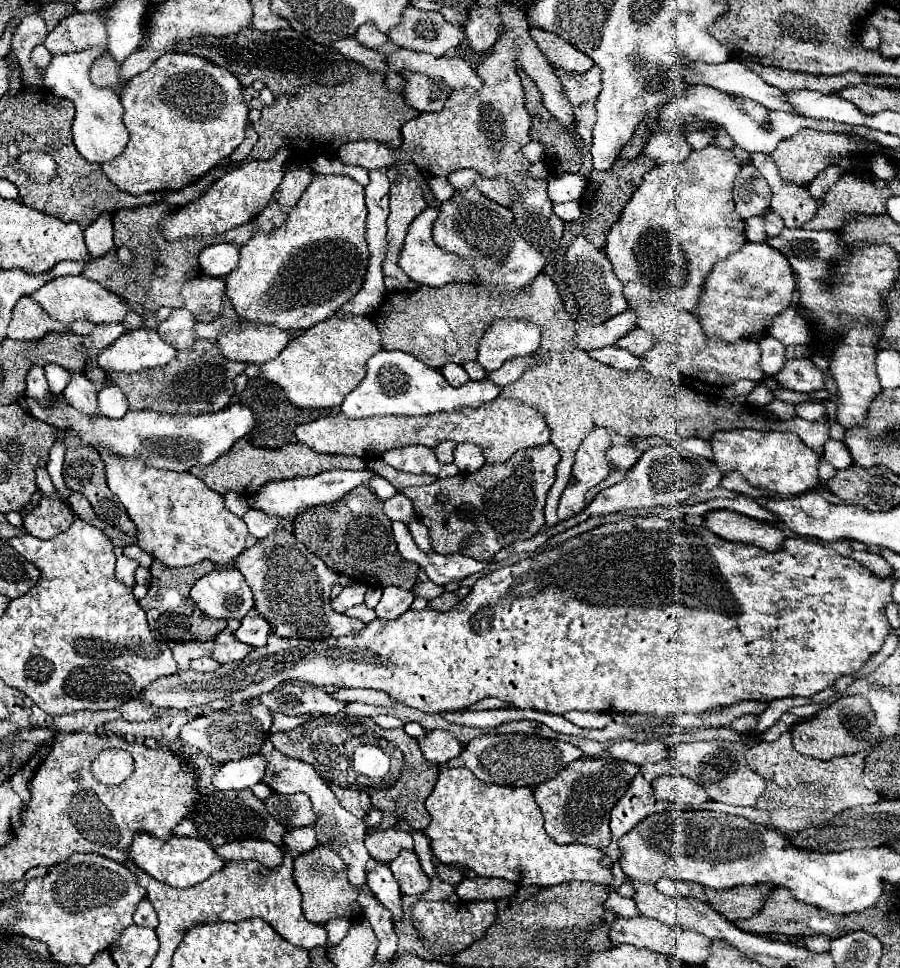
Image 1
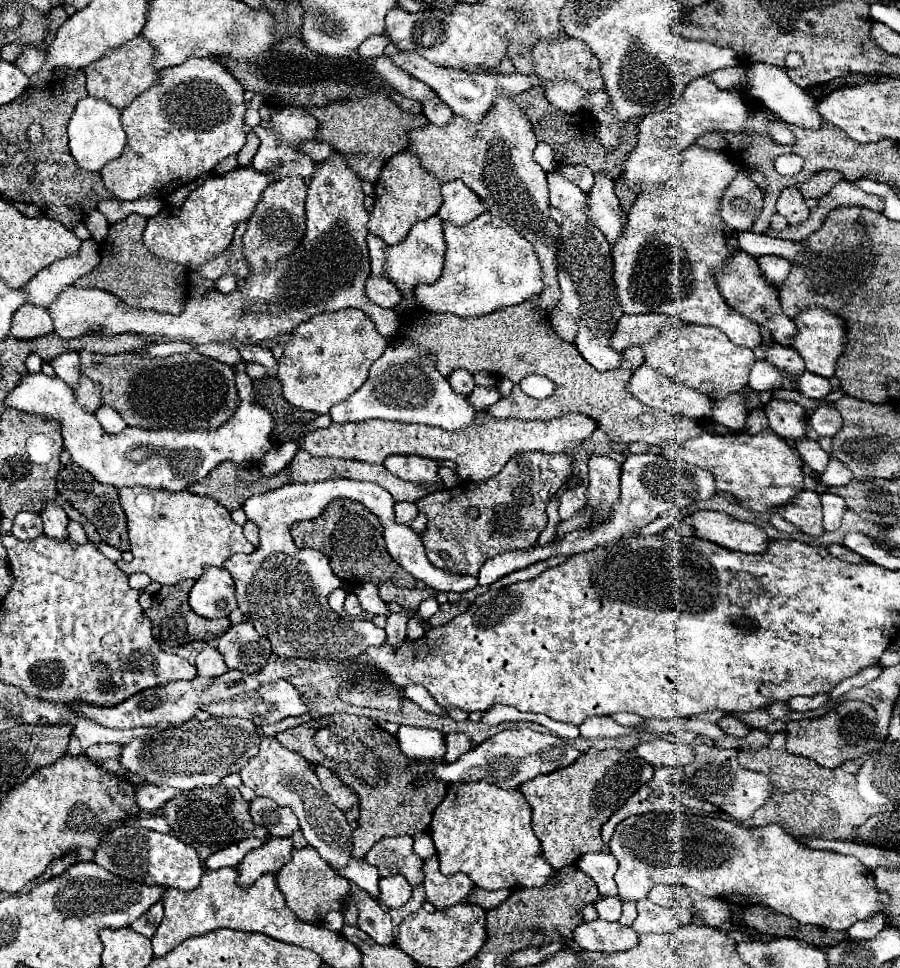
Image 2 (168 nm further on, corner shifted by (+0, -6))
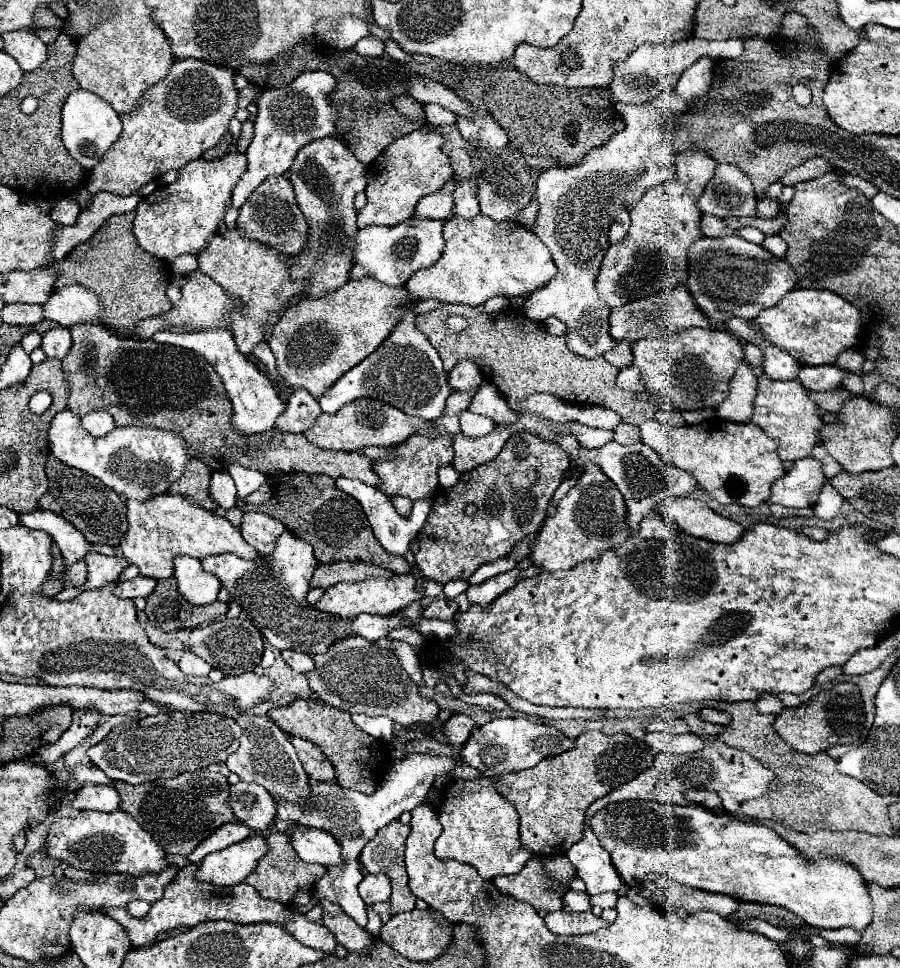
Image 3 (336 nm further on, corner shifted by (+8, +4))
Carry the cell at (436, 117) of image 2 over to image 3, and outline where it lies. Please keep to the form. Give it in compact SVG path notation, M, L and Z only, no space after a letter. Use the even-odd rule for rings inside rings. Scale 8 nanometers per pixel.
M426 104L426 106L424 106L424 112L426 112L426 120L428 120L428 124L434 124L434 126L456 124L456 114L452 114L450 110L444 110L442 106Z

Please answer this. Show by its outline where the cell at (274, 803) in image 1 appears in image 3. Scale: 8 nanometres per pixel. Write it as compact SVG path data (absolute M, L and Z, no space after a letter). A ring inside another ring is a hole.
M232 784L228 806L242 824L256 832L264 832L276 818L276 802L260 784Z

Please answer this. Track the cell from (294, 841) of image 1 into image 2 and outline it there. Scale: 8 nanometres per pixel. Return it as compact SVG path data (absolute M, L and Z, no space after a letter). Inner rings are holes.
M268 838L258 850L252 850L244 862L240 862L238 882L242 886L250 886L264 872L278 872L284 864L288 864L288 858L292 858L292 850L292 838Z

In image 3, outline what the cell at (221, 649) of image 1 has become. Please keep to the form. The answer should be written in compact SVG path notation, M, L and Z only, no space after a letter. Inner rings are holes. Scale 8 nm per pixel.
M184 652L182 658L178 660L180 670L188 676L208 676L208 672L212 670L210 664L206 664L202 658L198 658L194 652Z

